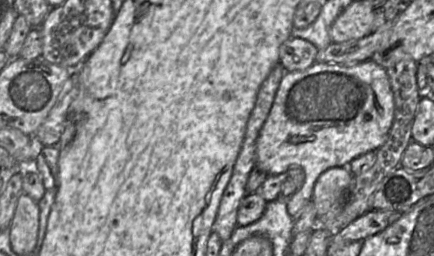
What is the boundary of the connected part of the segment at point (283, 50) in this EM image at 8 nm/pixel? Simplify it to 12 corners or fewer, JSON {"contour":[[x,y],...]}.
{"contour":[[290,37],[280,47],[285,72],[303,71],[317,61],[309,41]]}

